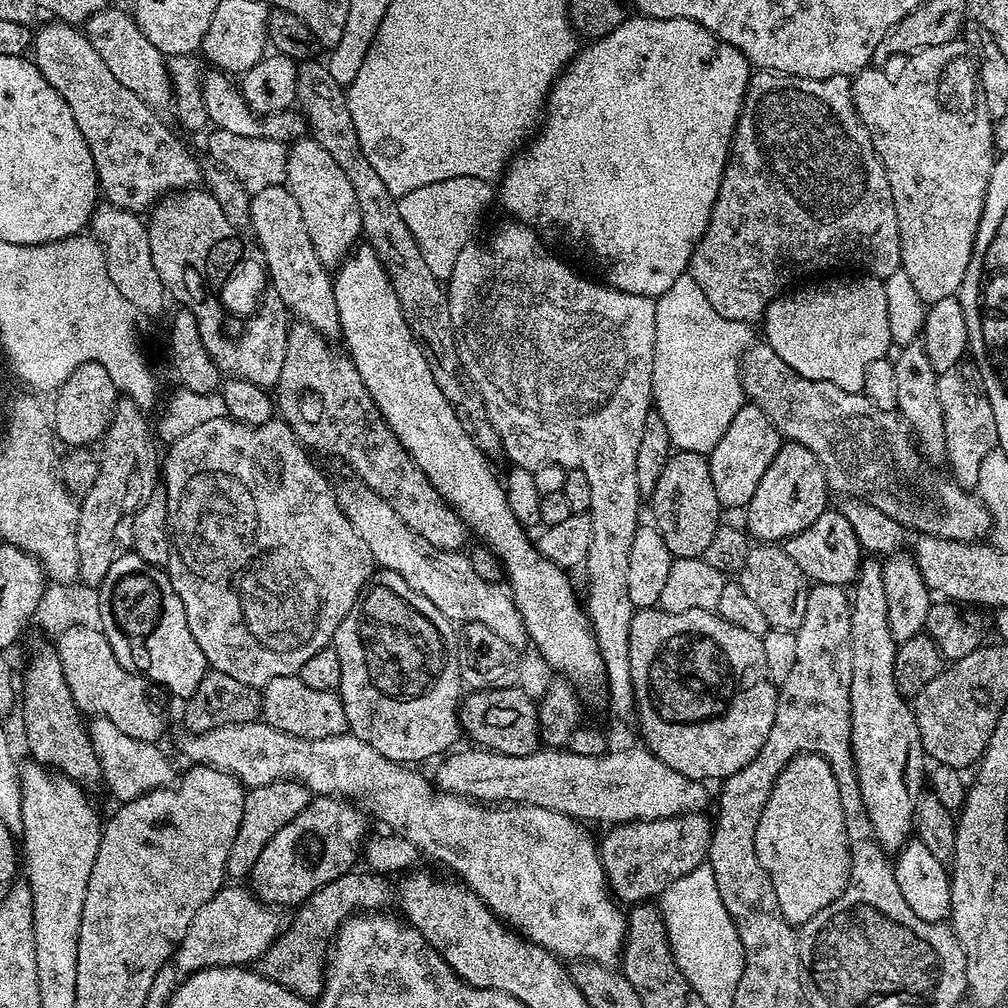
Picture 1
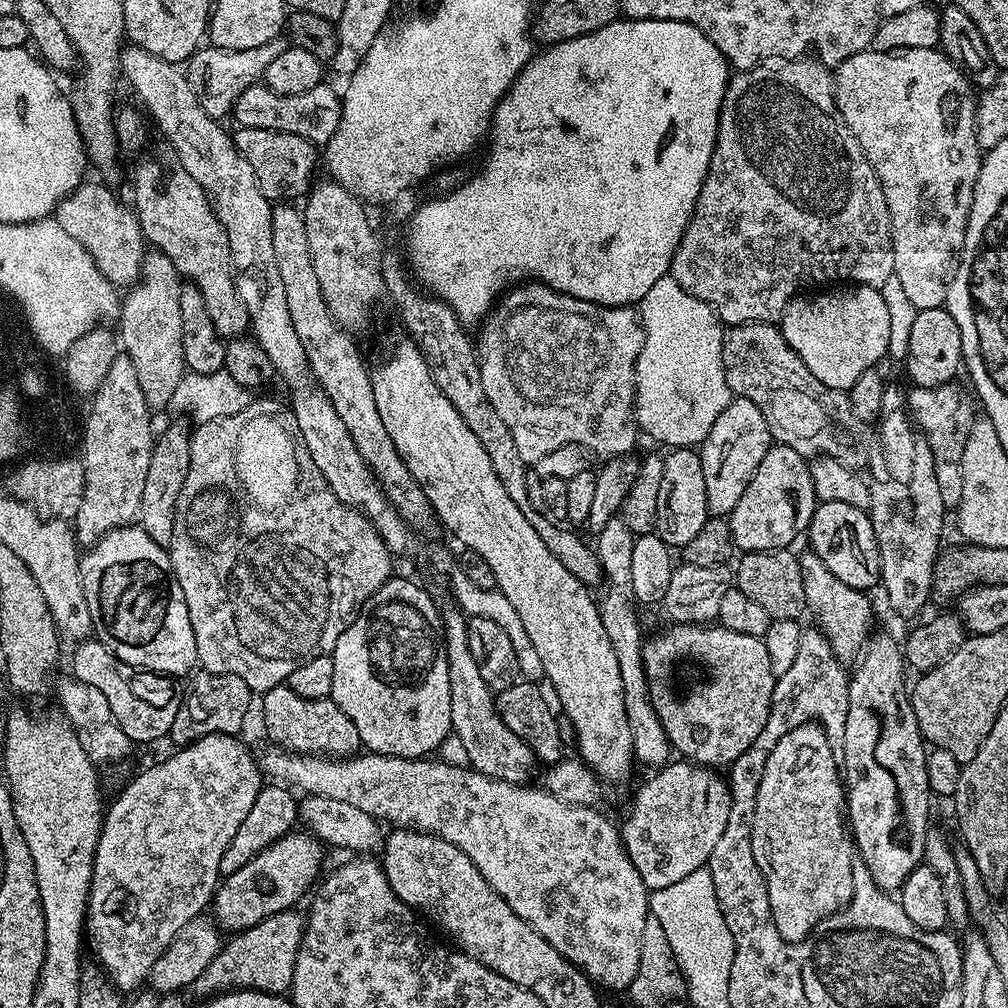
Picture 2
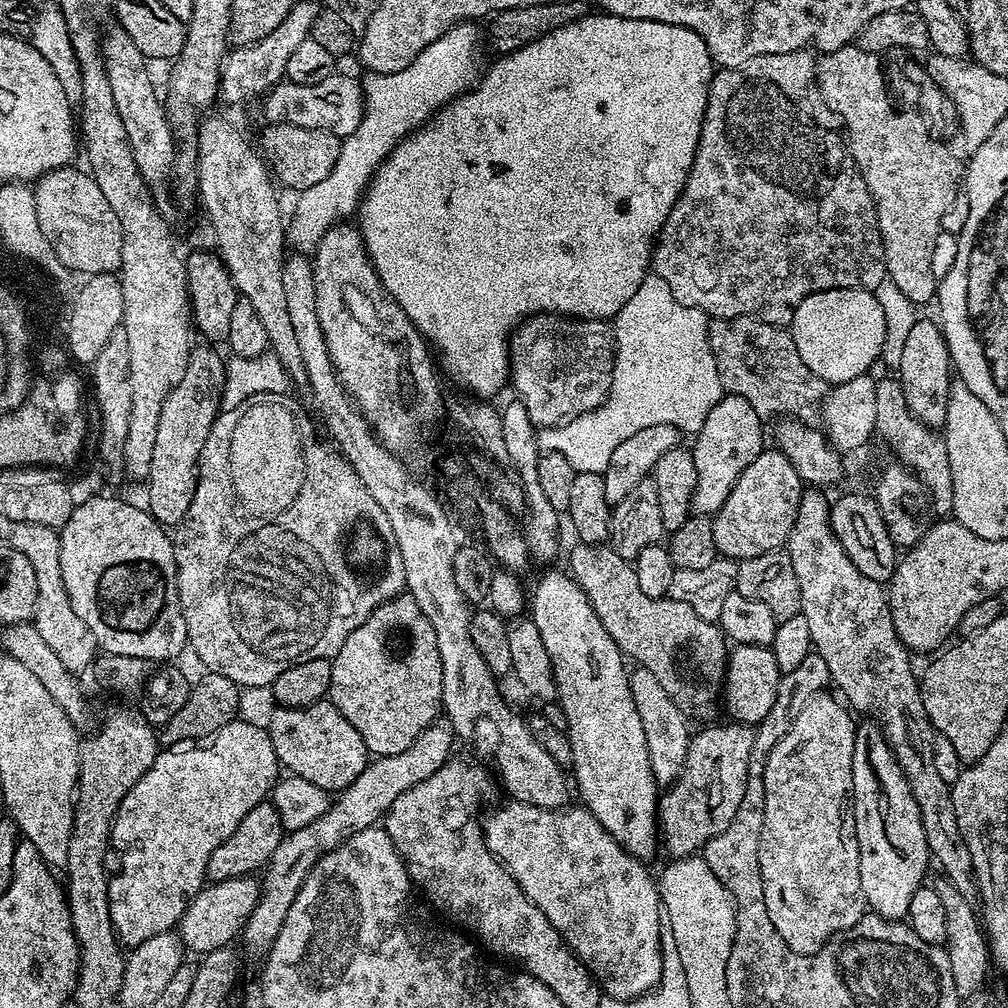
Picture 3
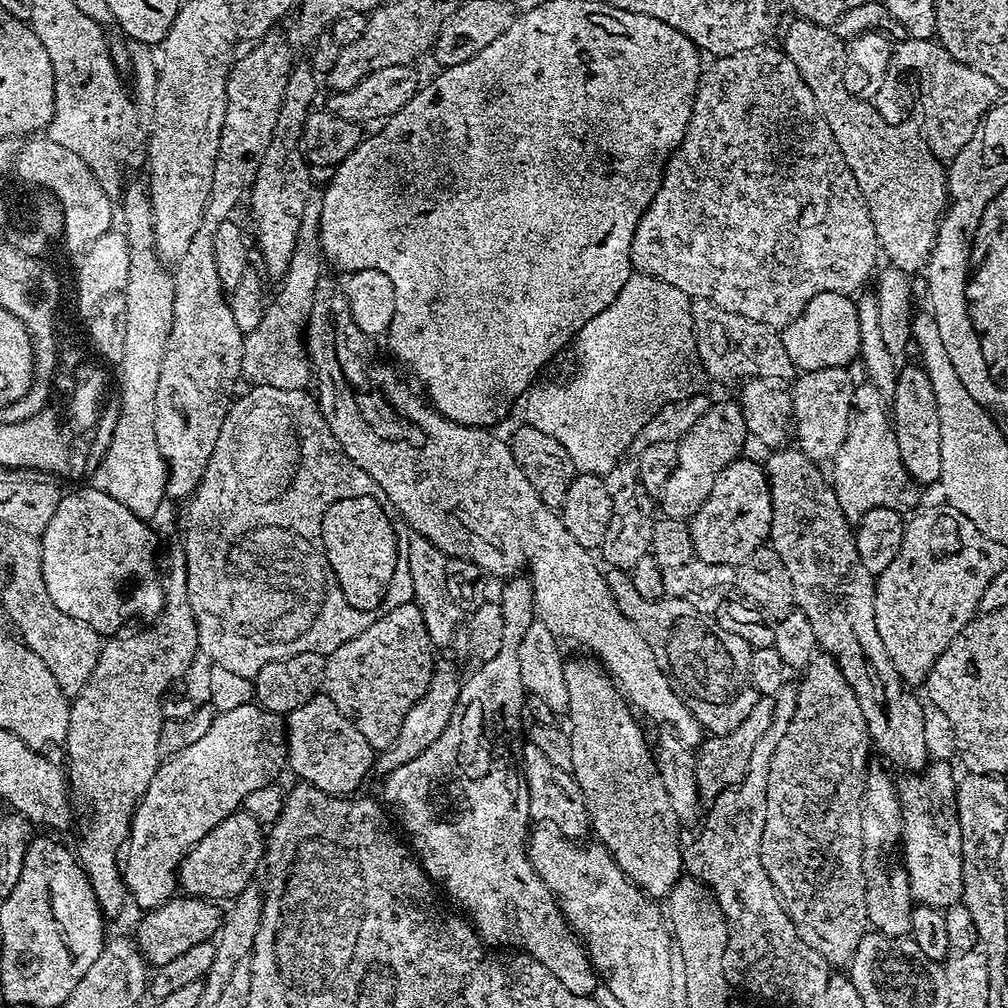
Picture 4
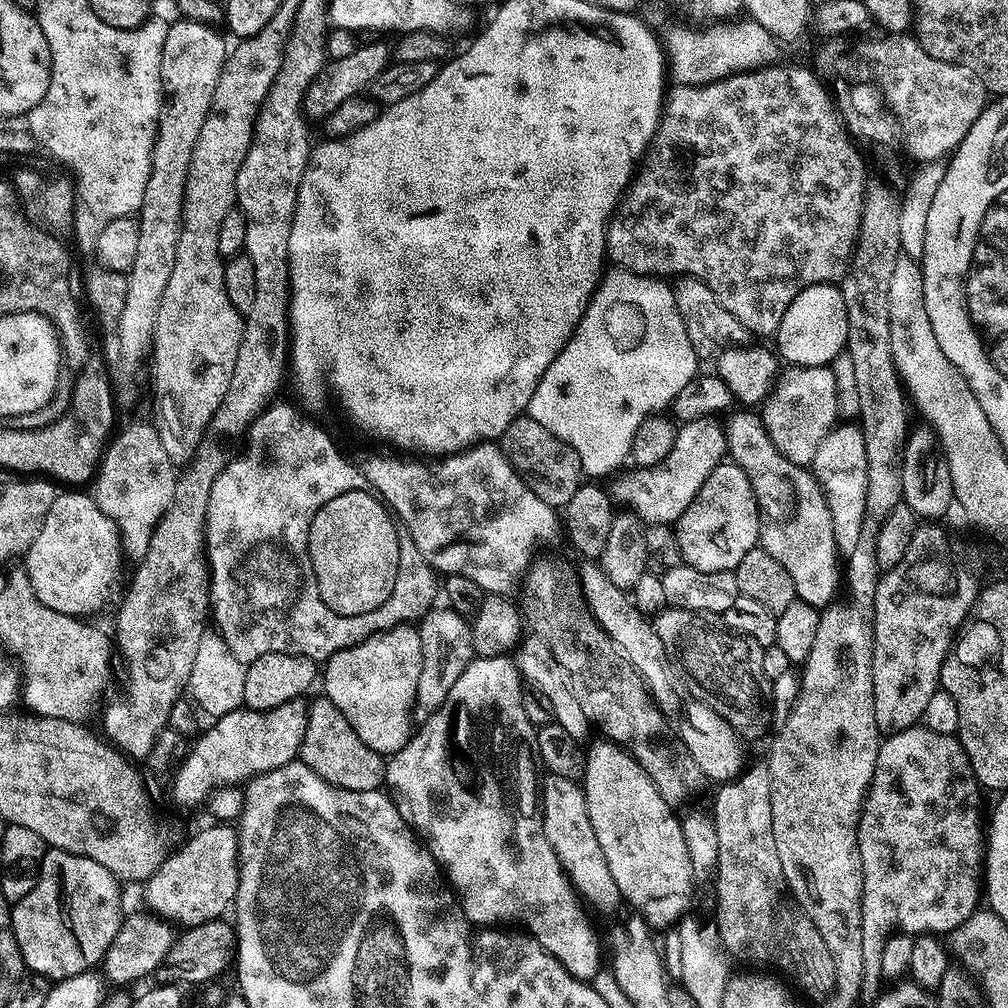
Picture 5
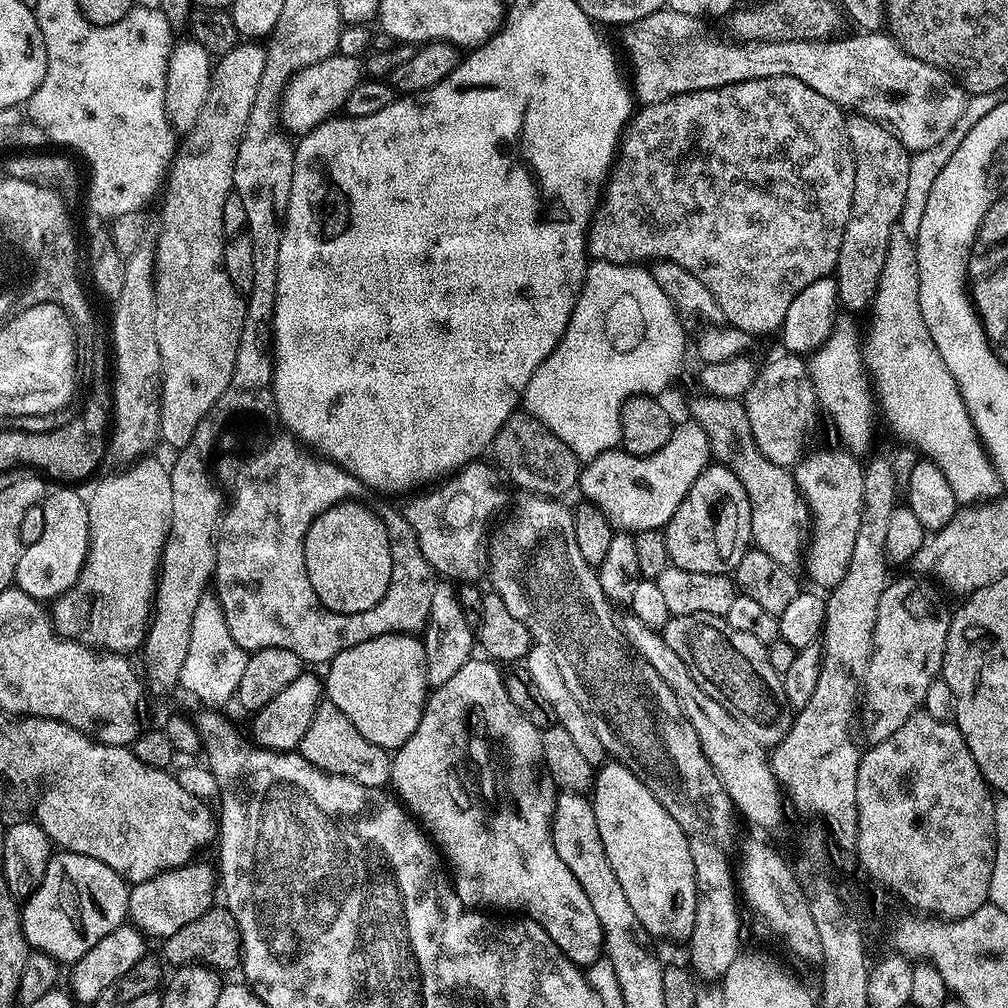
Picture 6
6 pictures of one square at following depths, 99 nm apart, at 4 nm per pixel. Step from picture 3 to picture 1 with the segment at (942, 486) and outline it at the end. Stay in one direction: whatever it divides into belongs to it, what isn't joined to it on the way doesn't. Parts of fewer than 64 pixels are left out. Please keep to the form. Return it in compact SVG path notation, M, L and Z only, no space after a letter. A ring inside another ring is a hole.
M953 370L937 375L938 402L942 404L944 448L948 451L947 467L950 475L966 490L972 490L976 487L982 458L986 458L986 454L990 454L997 447L998 426L994 422L994 410L987 396L983 391L976 389L975 392L958 373L959 371Z

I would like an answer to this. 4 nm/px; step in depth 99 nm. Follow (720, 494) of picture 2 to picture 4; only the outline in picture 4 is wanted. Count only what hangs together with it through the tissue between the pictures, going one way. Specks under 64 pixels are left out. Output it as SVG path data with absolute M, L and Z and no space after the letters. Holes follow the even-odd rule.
M735 399L724 400L721 404L714 405L709 412L701 411L700 417L678 441L678 466L662 493L663 515L685 522L691 520L702 502L710 498L714 478L718 478L718 474L722 474L722 470L726 470L730 462L741 459L743 452L740 451L749 440L746 419L743 418L743 412Z

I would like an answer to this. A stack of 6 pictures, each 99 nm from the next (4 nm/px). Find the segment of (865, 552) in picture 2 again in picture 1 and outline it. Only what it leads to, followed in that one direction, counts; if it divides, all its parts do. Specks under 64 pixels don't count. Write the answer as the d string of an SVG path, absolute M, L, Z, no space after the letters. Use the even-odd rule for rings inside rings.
M825 510L818 518L814 518L814 522L810 522L810 526L806 526L806 530L783 541L782 546L809 581L848 586L855 581L860 569L862 549L855 536L854 527L846 520L843 511L832 511Z

